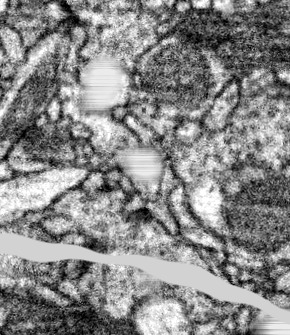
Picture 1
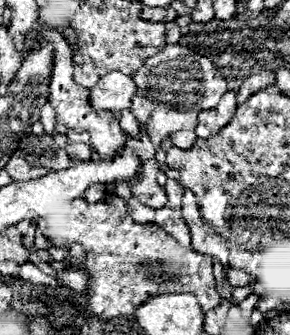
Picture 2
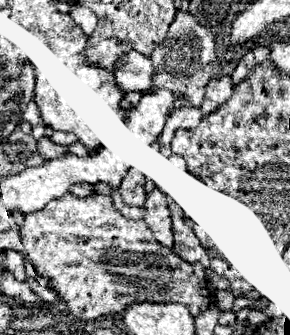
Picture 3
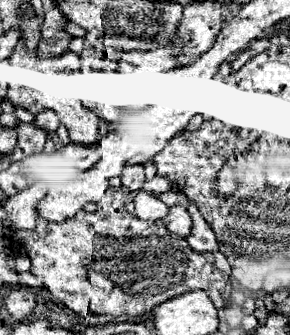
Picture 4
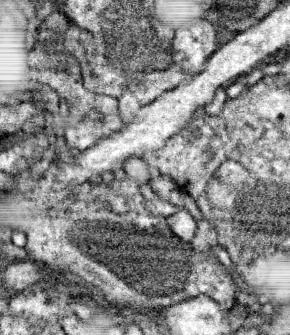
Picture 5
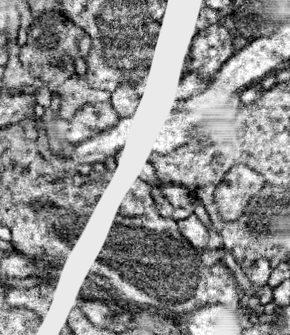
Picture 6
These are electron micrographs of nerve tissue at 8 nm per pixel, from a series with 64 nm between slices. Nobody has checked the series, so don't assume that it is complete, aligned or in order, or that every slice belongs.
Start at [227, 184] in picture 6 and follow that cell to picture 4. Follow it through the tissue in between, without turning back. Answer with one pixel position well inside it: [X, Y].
[227, 184]

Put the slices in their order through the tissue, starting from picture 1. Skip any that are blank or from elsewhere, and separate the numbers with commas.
1, 2, 3, 4, 5, 6

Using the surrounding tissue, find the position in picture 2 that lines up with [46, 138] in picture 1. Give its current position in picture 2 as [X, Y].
[44, 145]

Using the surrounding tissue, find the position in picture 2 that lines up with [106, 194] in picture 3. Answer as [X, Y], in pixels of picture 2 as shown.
[118, 194]

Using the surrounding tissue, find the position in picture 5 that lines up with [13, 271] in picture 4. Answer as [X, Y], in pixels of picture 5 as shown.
[10, 247]

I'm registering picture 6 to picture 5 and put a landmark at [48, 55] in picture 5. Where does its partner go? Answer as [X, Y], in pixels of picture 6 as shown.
[41, 51]

